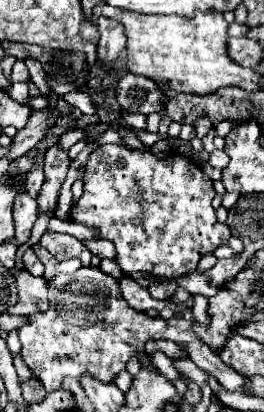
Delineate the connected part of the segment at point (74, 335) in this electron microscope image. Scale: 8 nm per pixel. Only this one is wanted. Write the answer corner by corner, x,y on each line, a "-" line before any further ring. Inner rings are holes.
88,265
79,269
74,273
72,281
69,285
66,285
66,288
54,289
50,294
48,292
48,301
50,310
30,314
28,316
28,324
24,324
24,326
18,328
18,338
20,338
20,344
22,344
20,356
22,356
24,364
30,368
30,372
34,374
34,378
40,378
40,382
42,382
42,386
44,386
46,392
60,390
64,378
80,380
80,376
86,374
86,372
92,374
100,382
110,382
120,370
126,368
126,362
139,353
145,354
152,368
157,370
152,363
151,356
144,352
146,340
152,340
152,338
166,338
166,340
176,342
178,346
182,346
184,350
188,350
190,360
200,370
212,374
226,390
244,392
242,376
236,370
232,370
230,366
226,366
216,354
212,354
212,350
204,342
200,342
200,338
196,338
196,334
190,330
190,326
192,326
190,320
184,320
184,318
170,318
170,320
150,318
144,312
138,312
138,310
130,308
128,302
122,298
120,284
112,276
104,274
96,266

